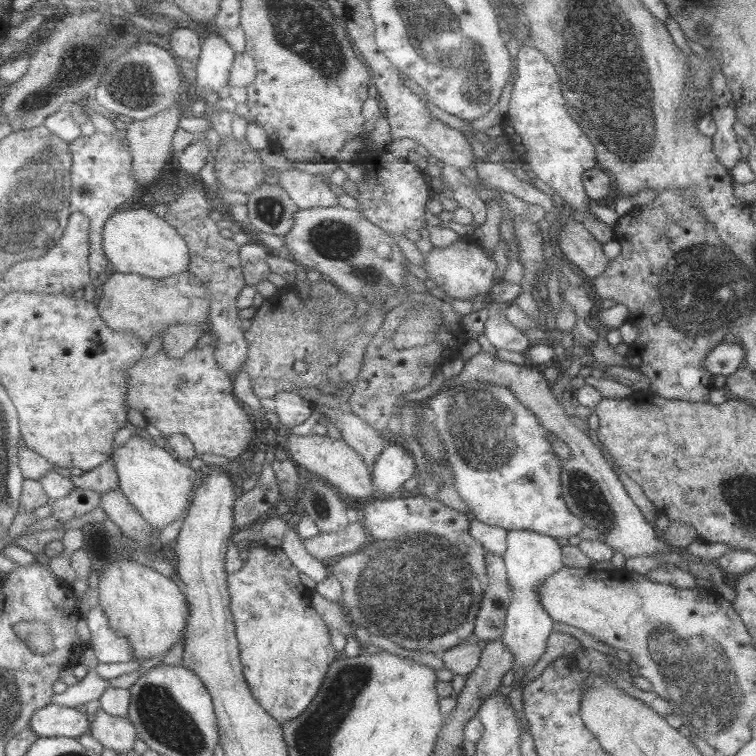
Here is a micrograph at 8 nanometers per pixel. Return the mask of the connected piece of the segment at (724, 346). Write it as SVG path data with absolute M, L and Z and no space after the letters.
M722 341L717 344L703 360L703 369L712 376L729 376L735 372L745 360L745 350L739 341L731 344Z

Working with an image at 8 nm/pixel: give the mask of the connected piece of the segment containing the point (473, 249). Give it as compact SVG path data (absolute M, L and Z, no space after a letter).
M461 236L448 244L447 247L432 247L431 251L423 255L421 263L427 279L435 283L439 291L455 300L471 299L477 295L488 294L495 276L495 261L483 253L472 237Z

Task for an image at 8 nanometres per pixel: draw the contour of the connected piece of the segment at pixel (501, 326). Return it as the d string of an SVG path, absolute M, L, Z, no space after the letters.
M496 316L487 318L484 325L484 335L495 349L520 355L530 346L530 340L527 340L525 335L520 333L520 330Z

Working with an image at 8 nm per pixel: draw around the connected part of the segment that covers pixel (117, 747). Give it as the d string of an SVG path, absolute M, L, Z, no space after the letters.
M101 707L95 712L90 732L104 747L119 752L129 752L135 748L138 728L128 716L113 716Z

